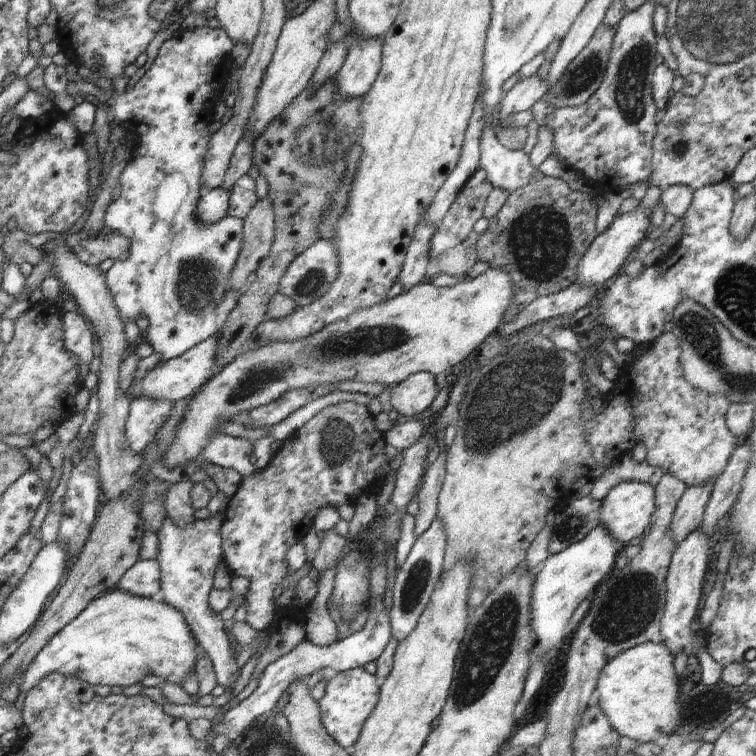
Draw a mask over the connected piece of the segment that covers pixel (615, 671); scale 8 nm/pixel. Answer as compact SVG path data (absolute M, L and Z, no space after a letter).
M649 641L614 656L602 668L596 684L596 706L620 736L638 743L654 742L660 736L671 736L680 730L680 684L673 660L664 644Z

